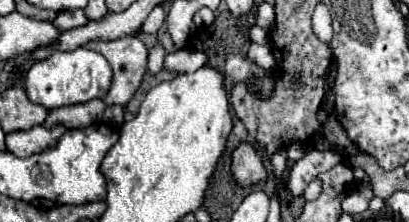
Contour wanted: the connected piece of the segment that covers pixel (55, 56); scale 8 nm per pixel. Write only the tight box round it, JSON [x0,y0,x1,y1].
[23,47,113,109]

